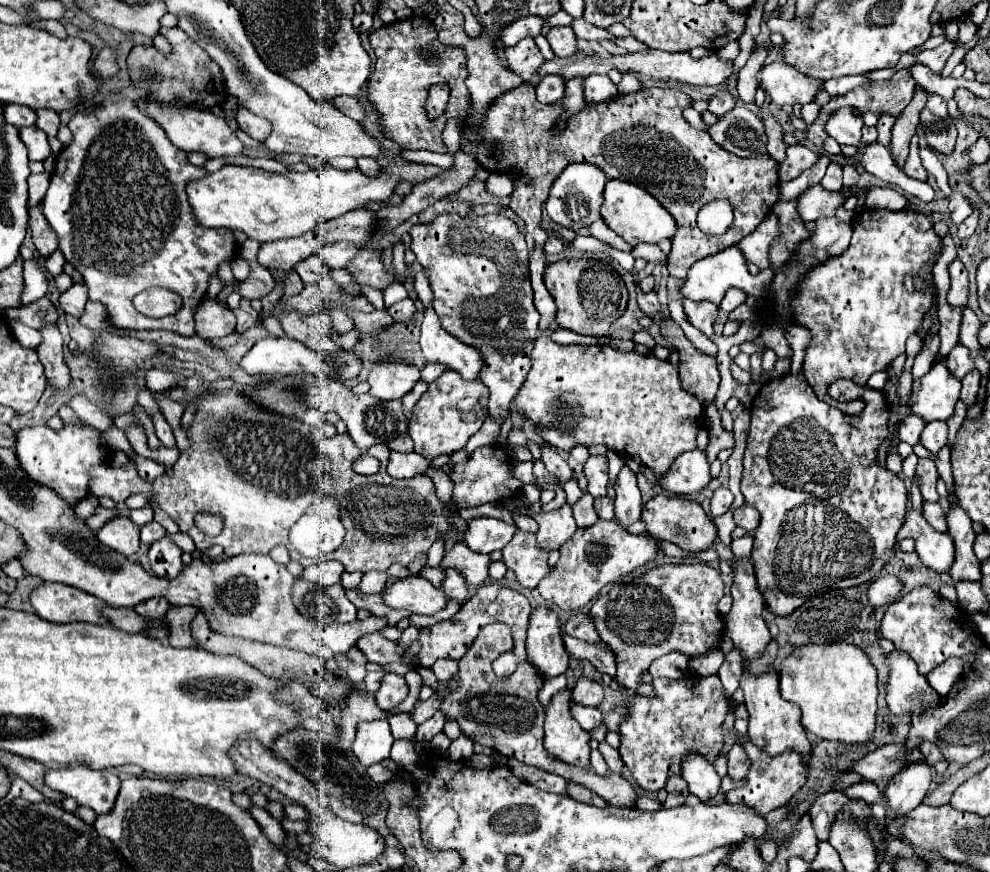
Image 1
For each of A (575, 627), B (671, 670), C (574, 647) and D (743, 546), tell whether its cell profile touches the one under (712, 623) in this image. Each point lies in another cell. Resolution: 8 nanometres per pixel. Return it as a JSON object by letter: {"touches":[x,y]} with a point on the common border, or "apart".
{"A":{"touches":[594,627]},"B":{"touches":[667,653]},"C":{"touches":[614,655]},"D":"apart"}

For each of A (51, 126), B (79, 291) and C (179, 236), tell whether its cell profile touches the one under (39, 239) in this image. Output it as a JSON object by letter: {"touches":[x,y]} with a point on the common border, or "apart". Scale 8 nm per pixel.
{"A":"apart","B":"apart","C":{"touches":[50,225]}}

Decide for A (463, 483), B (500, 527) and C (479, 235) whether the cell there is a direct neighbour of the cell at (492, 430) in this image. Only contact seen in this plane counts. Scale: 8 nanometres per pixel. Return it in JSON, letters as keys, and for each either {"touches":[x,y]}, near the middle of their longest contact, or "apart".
{"A":{"touches":[483,445]},"B":"apart","C":{"touches":[495,418]}}

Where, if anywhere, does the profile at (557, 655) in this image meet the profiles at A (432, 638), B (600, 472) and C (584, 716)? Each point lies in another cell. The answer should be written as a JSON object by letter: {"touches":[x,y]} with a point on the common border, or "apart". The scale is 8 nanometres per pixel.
{"A":{"touches":[528,620]},"B":"apart","C":"apart"}

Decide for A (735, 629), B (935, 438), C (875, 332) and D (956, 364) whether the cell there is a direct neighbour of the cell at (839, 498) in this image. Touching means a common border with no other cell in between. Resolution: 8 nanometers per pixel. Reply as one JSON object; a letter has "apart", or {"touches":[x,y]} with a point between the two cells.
{"A":{"touches":[756,582]},"B":"apart","C":{"touches":[845,380]},"D":"apart"}

